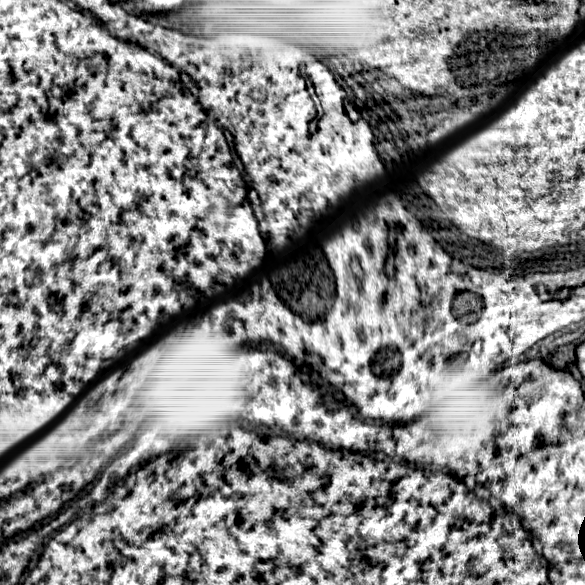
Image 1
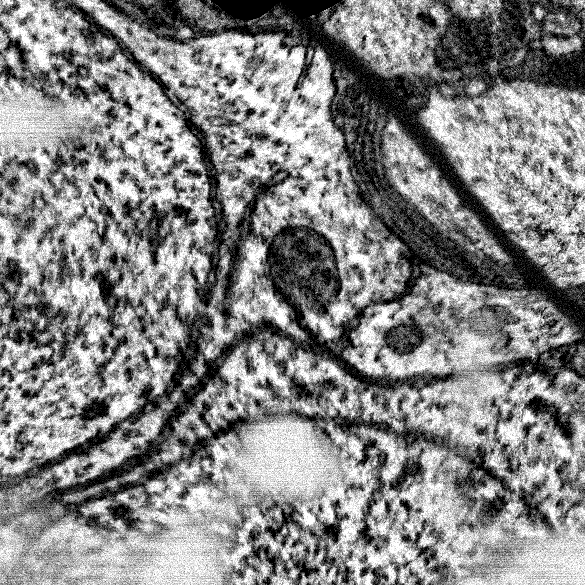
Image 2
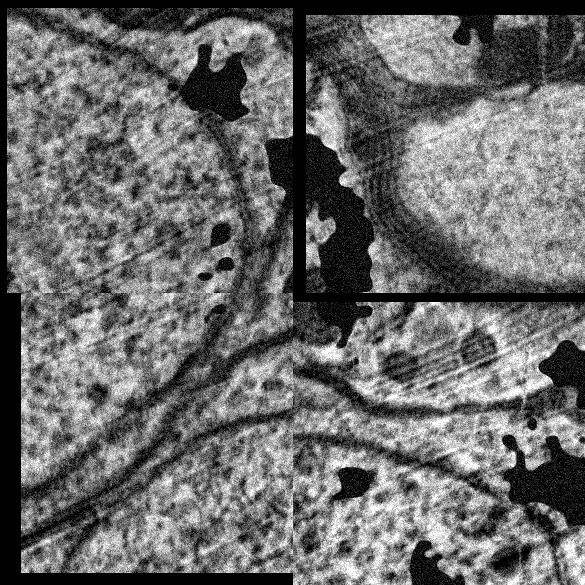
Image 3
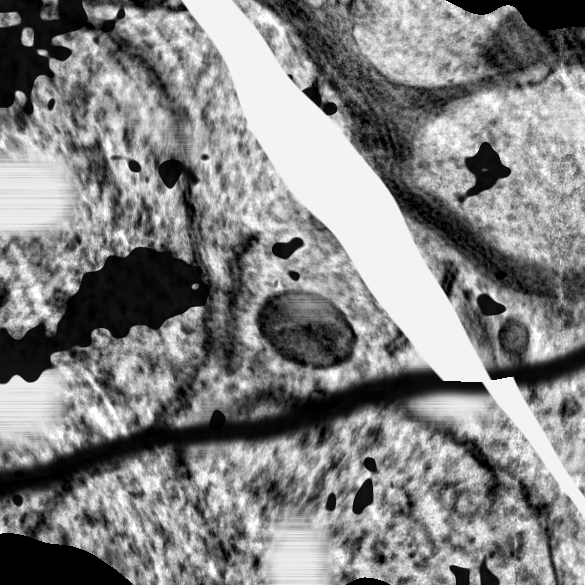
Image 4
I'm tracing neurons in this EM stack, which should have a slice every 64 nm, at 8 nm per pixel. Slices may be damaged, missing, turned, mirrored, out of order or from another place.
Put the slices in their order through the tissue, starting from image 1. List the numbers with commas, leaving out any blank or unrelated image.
1, 4, 3, 2

